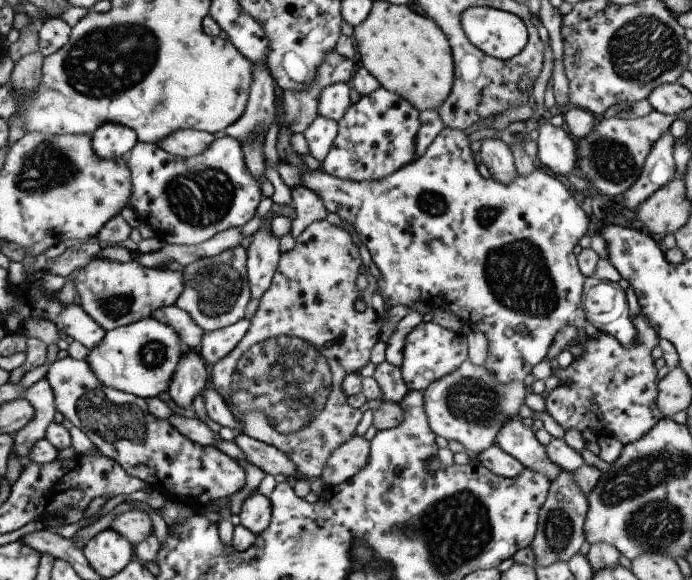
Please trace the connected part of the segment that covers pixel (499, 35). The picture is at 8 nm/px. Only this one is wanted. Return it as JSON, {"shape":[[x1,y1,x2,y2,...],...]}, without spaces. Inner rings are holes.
{"shape":[[479,6,468,8,460,16,460,24,462,24,462,30,466,32,468,40,476,48,480,48,482,52,502,60,510,60,522,52,522,49,530,42,526,24,515,14,500,9]]}

